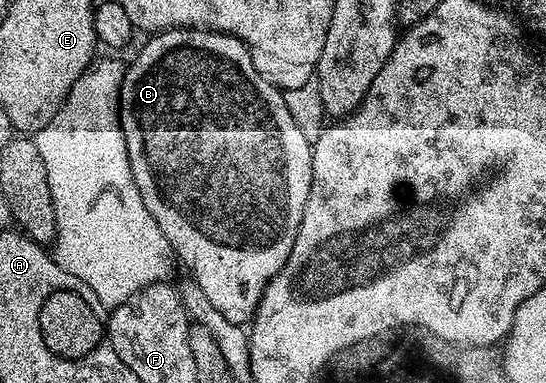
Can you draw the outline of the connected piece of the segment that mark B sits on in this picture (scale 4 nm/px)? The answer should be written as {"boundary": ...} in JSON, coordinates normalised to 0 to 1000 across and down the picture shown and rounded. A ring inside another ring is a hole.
{"boundary":[[[299,76],[293,86],[269,94],[260,131],[245,149],[245,162],[231,170],[231,193],[223,209],[223,235],[216,251],[216,319],[223,324],[223,350],[231,366],[234,426],[242,467],[271,540],[271,561],[286,572],[286,593],[300,603],[319,668],[348,700],[346,721],[381,770],[381,791],[410,822],[427,849],[449,851],[473,804],[473,783],[491,739],[520,697],[527,666],[535,666],[535,634],[549,603],[549,572],[557,572],[557,530],[571,488],[571,368],[542,332],[542,319],[522,277],[518,235],[500,222],[469,185],[454,123],[438,97],[423,86],[405,86],[394,76]]]}

